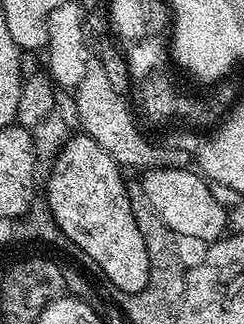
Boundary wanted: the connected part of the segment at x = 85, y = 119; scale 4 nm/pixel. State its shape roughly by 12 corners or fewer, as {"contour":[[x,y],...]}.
{"contour":[[90,65],[73,88],[81,130],[123,169],[166,167],[123,92]]}

